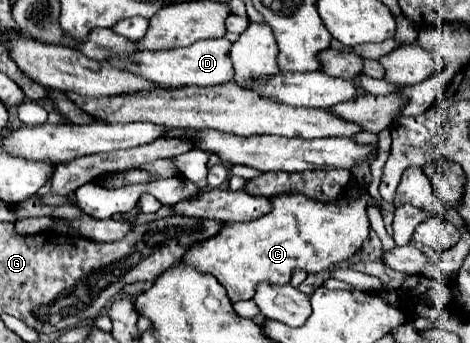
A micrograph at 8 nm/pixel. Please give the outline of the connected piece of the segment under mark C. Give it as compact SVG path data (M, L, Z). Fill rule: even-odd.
M282 194L270 198L272 210L250 222L226 222L222 230L204 242L192 244L182 262L194 266L200 272L212 274L226 290L232 302L250 300L256 286L266 282L272 286L284 286L290 282L296 268L306 272L322 272L350 260L368 238L370 220L366 206L372 198L322 204L302 194Z

